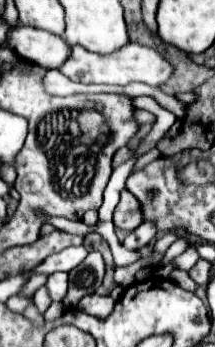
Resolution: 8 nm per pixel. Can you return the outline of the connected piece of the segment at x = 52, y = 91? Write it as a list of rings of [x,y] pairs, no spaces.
[[[47,71],[43,77],[45,91],[49,95],[75,95],[75,93],[105,93],[105,85],[85,85],[71,81],[61,71]]]

